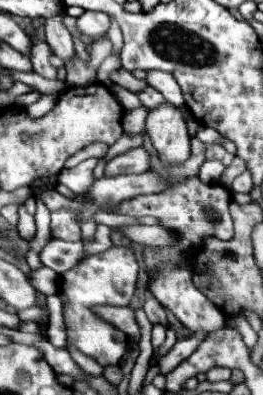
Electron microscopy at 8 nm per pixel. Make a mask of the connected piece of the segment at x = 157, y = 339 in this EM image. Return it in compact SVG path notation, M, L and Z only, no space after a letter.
M161 324L154 325L152 328L152 345L154 352L163 344L166 339L166 326Z

